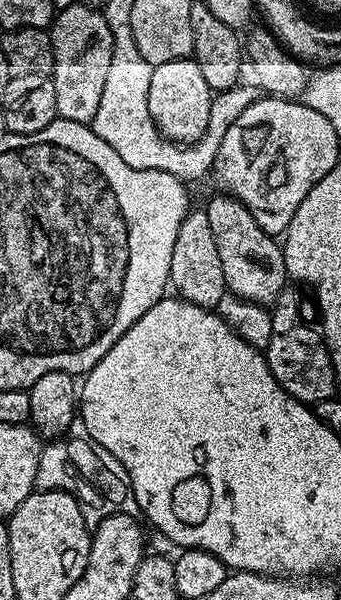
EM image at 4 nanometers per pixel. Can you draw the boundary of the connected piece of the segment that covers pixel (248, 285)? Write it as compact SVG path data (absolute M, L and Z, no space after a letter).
M221 196L205 202L204 208L208 215L208 227L212 227L212 235L216 235L216 251L220 251L226 288L245 301L273 306L282 288L288 284L281 244L266 233L260 223L256 223L252 211L248 211L238 198Z

